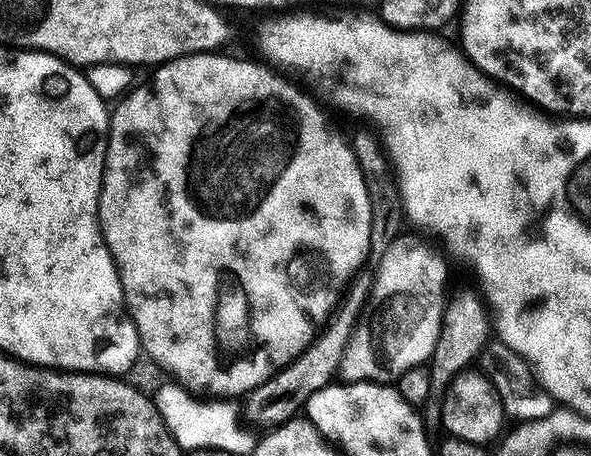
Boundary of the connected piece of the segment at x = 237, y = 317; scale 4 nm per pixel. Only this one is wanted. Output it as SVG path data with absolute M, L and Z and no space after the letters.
M226 52L185 54L157 67L147 86L135 85L129 93L118 98L118 107L110 110L110 135L98 201L98 222L118 269L126 313L136 324L145 357L147 354L156 365L163 366L177 385L226 400L237 399L237 394L249 395L261 382L267 382L289 362L296 361L314 341L316 327L325 326L327 318L333 314L351 278L370 258L372 204L353 145L347 135L345 138L330 127L325 112L300 87L293 86L285 73L266 66L246 58L229 58Z

